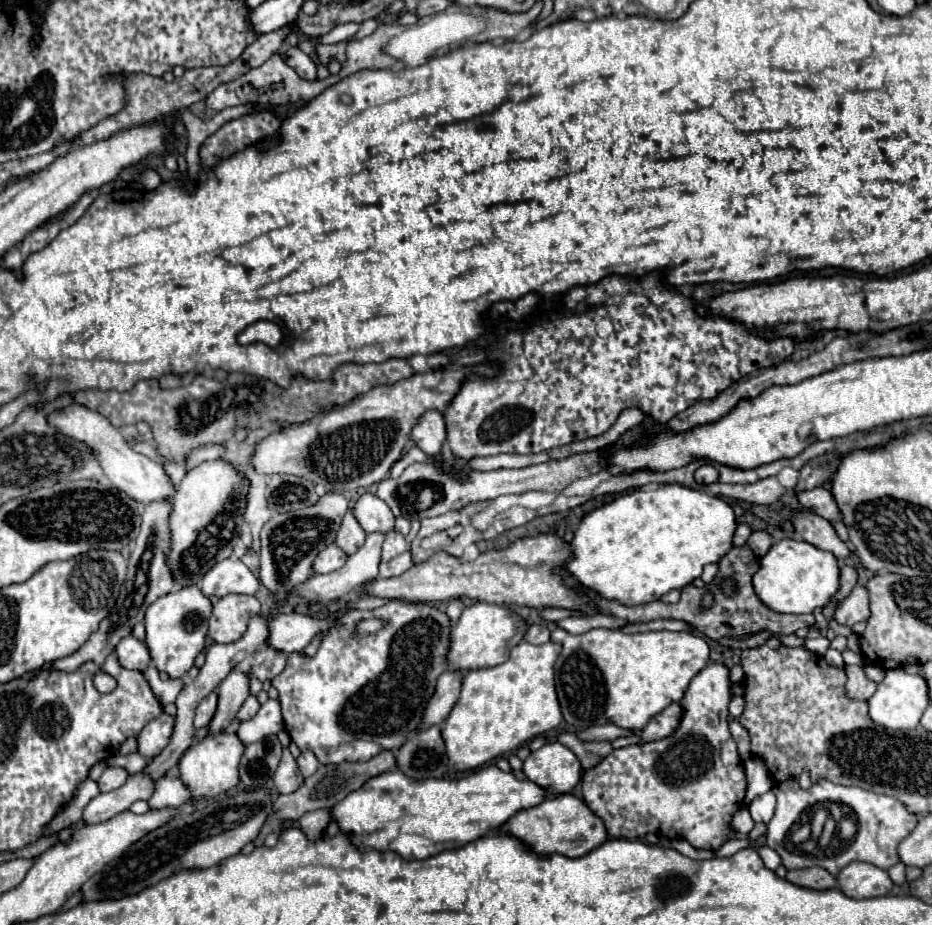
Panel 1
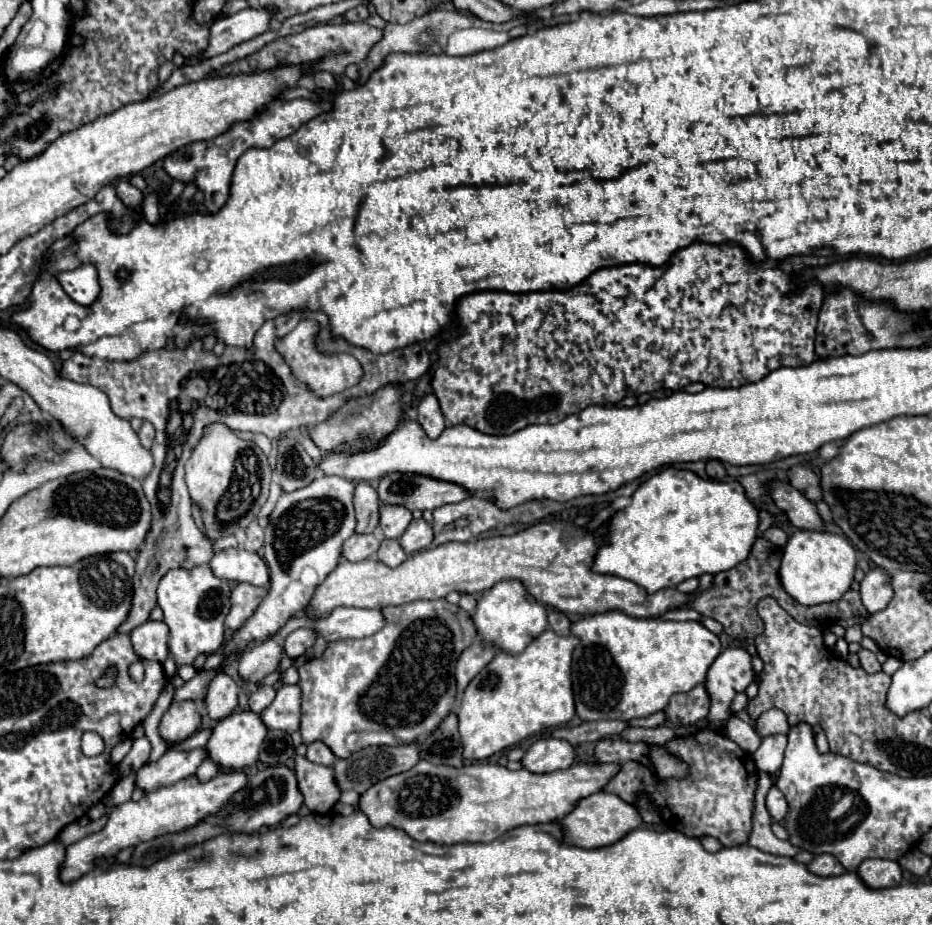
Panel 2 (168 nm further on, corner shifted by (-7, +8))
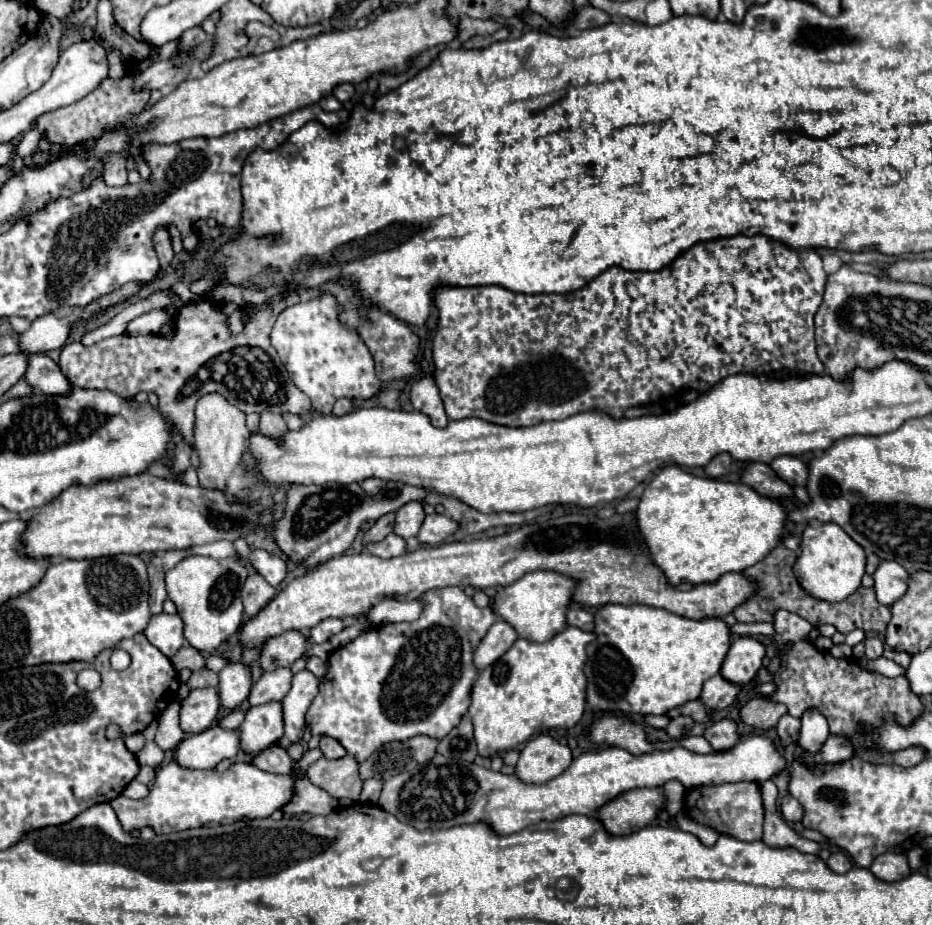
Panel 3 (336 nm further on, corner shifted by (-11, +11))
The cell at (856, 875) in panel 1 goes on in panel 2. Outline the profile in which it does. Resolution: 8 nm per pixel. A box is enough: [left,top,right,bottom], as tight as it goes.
[857,858,901,888]

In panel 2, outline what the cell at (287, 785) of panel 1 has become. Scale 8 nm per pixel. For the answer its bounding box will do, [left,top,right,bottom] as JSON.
[297,756,341,812]

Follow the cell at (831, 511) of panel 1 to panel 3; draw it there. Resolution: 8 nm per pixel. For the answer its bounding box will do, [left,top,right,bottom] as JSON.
[771,457,809,487]

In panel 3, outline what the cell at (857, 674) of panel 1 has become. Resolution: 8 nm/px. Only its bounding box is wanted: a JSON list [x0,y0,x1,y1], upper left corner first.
[865,637,883,659]

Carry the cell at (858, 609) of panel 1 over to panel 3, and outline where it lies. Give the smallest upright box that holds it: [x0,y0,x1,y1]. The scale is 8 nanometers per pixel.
[873,561,909,607]

